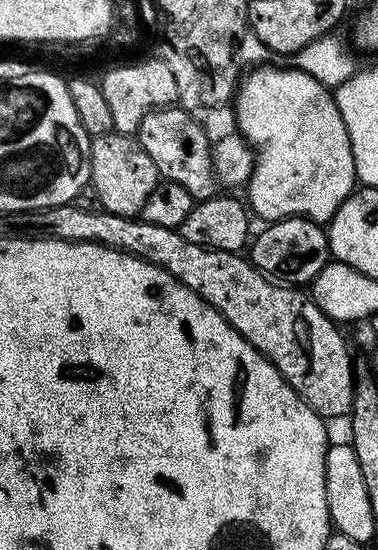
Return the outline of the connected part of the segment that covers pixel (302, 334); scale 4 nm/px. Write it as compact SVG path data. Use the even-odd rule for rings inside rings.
M63 203L57 207L46 209L30 209L16 211L18 233L26 239L57 239L71 243L101 243L104 247L116 247L120 251L128 251L139 259L150 261L182 281L198 297L205 299L233 329L258 353L262 353L282 373L282 377L304 398L306 405L325 420L331 421L339 415L347 416L352 409L352 359L353 352L348 352L348 343L339 326L313 301L307 290L296 285L289 285L275 279L269 279L252 264L243 254L234 251L219 251L202 245L194 245L194 241L186 241L179 230L166 225L150 225L150 221L131 215L115 215L103 209L78 209L72 203Z

